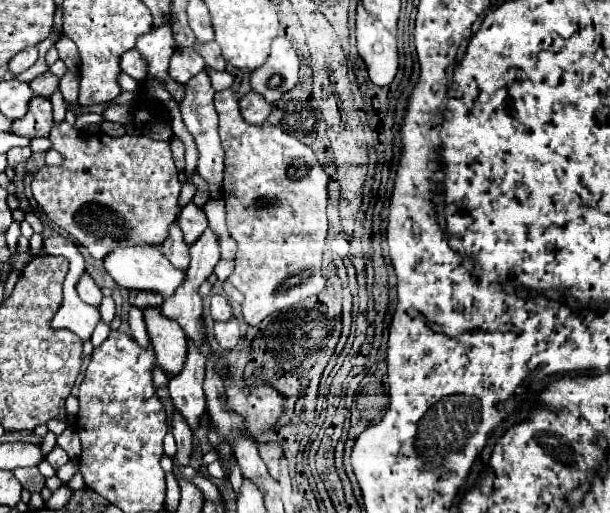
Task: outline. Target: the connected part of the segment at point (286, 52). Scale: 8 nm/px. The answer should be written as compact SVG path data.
M275 38L267 62L251 72L251 90L261 94L267 102L275 102L283 92L291 90L299 80L297 50L285 38Z

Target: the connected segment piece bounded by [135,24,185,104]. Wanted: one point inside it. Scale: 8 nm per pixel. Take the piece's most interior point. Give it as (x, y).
(156, 47)

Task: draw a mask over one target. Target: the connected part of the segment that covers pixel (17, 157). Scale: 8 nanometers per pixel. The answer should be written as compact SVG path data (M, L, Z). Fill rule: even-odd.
M11 148L11 150L7 152L7 160L9 160L9 166L11 166L11 168L27 162L29 156L31 156L31 150L29 150L29 148Z

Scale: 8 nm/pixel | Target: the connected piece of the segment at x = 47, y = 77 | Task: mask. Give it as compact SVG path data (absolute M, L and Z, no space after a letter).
M45 72L45 74L37 76L35 80L31 80L29 86L31 86L31 90L33 90L35 96L45 96L45 98L49 98L49 96L53 94L53 90L59 86L59 78L53 76L51 72Z

